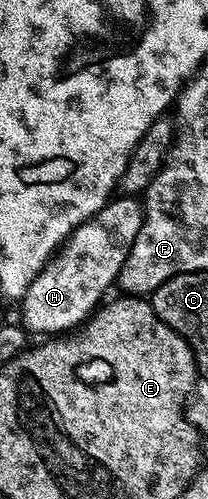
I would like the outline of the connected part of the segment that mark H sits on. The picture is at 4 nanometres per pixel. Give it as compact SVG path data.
M124 195L114 196L95 216L87 218L70 237L65 238L56 254L49 258L43 271L31 283L31 287L26 291L24 297L20 298L20 324L33 335L34 333L65 335L88 321L94 310L102 304L103 298L106 296L104 293L120 278L123 263L135 243L135 235L139 235L139 227L144 218L145 210L142 202L137 197Z

